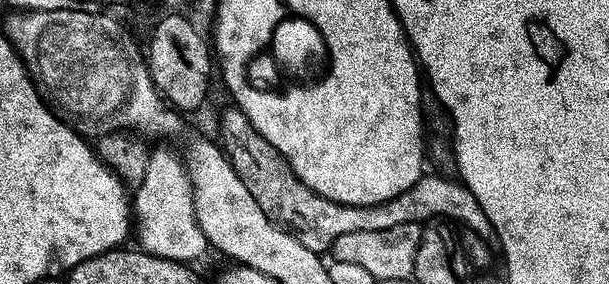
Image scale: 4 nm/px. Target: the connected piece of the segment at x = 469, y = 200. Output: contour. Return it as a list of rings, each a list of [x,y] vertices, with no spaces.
[[[237,105],[231,106],[231,111],[220,119],[220,139],[240,181],[244,181],[248,193],[256,197],[256,205],[264,209],[270,220],[298,238],[304,249],[312,249],[317,255],[325,256],[340,237],[351,233],[384,233],[384,229],[397,229],[399,225],[430,225],[435,221],[446,221],[446,218],[451,219],[451,224],[459,223],[459,228],[478,233],[491,245],[499,242],[492,221],[488,221],[488,213],[480,209],[480,201],[476,201],[466,184],[457,178],[446,179],[439,173],[426,173],[416,186],[408,189],[408,193],[400,193],[400,197],[392,201],[375,207],[345,207],[308,189],[308,185],[296,177],[292,165],[288,165],[286,158],[255,129]]]

